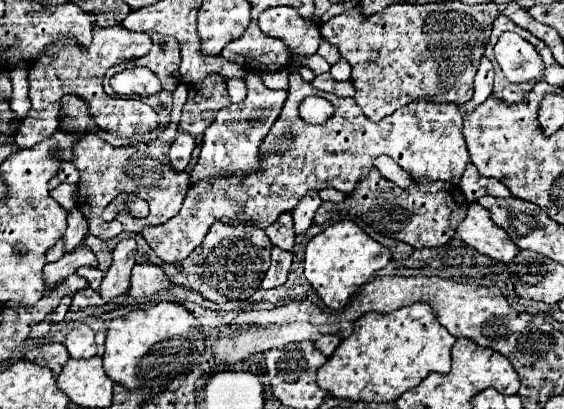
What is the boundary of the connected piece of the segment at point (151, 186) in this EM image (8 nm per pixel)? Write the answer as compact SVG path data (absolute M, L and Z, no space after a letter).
M170 121L158 135L158 139L144 143L144 145L126 145L126 147L112 147L110 143L102 141L96 133L86 133L82 137L82 141L78 141L78 145L74 145L74 165L80 169L80 183L78 183L78 209L82 211L82 215L86 217L86 221L92 227L92 233L96 229L96 225L100 227L102 221L102 211L104 207L118 195L118 193L134 193L140 199L148 201L150 205L150 225L162 225L168 219L172 219L178 209L182 207L182 201L186 197L186 191L190 187L190 175L188 173L180 173L176 171L170 161L168 161L168 147L174 141L178 131L176 121Z

